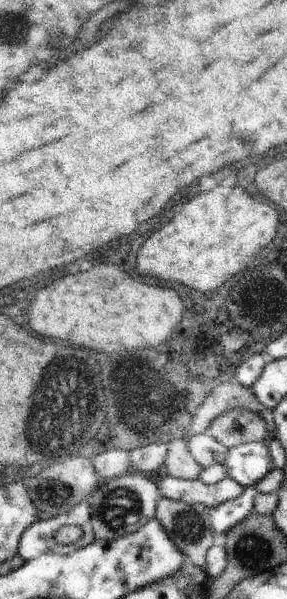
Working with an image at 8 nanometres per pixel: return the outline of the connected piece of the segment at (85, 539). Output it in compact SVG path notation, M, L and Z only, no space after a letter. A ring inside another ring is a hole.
M83 500L81 504L75 506L75 510L71 510L65 516L55 516L55 518L37 518L35 524L31 524L17 546L17 554L29 562L45 552L55 552L55 554L71 554L75 550L85 548L87 544L91 544L93 538L93 530L91 530L91 510L89 510L89 500ZM65 526L77 526L81 528L81 538L71 544L71 546L63 546L57 542L57 532Z

